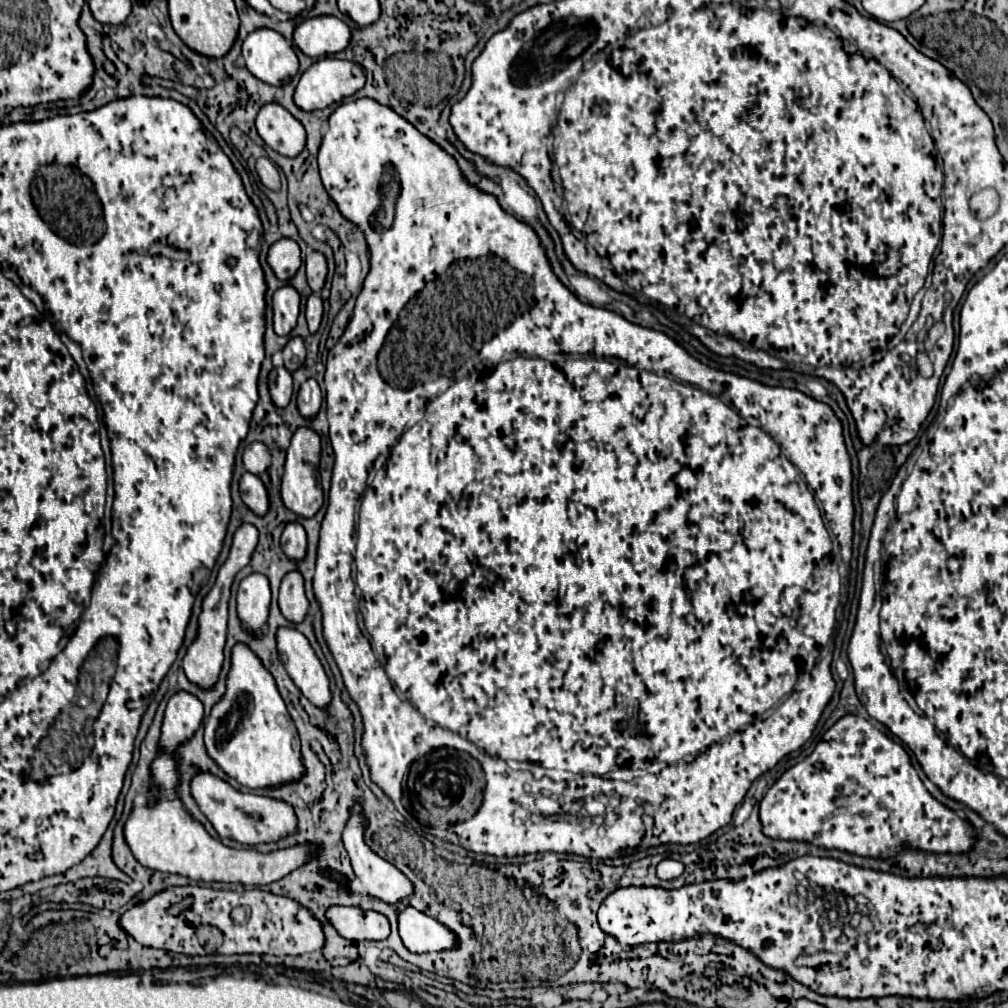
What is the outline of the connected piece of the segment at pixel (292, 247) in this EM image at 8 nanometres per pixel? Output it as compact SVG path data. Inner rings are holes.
M283 238L269 248L267 256L269 266L273 268L275 276L283 282L289 282L295 272L301 268L301 250L299 244L291 238Z

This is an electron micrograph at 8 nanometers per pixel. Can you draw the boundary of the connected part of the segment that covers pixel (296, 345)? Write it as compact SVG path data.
M291 338L287 346L283 348L283 358L285 358L285 368L289 372L299 370L307 358L307 348L305 348L303 338Z

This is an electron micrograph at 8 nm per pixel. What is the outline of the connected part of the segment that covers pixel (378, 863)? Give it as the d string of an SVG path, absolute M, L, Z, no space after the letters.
M355 802L355 806L351 808L351 816L345 824L345 830L343 830L343 844L349 852L349 858L351 858L351 866L353 866L353 872L357 876L357 882L359 882L359 888L361 892L369 894L369 896L375 896L387 904L397 904L397 902L405 902L413 896L415 892L415 886L413 882L401 872L397 870L391 862L383 860L381 856L377 856L365 842L365 830L369 826L369 820L365 816L365 810L363 810L363 804L361 802Z

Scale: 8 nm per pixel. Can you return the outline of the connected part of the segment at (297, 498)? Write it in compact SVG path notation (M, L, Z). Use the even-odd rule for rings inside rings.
M299 428L291 440L289 452L287 452L287 462L285 462L285 474L281 480L281 496L283 504L295 512L301 518L313 518L319 508L323 506L323 490L321 490L321 480L319 480L319 436L309 430L309 428Z

